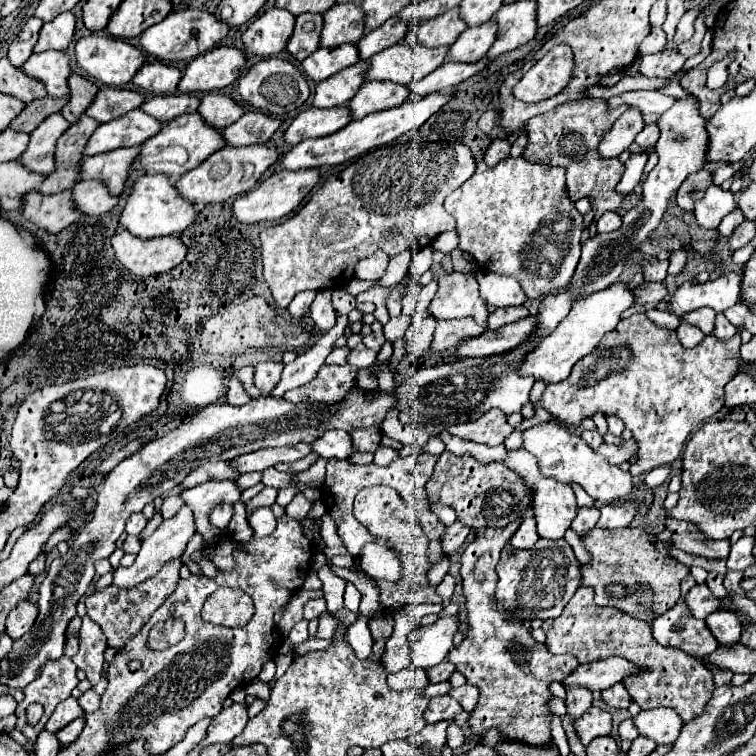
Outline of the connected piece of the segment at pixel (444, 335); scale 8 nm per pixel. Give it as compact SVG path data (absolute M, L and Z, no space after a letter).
M448 319L448 321L438 321L436 331L434 331L434 339L430 345L430 351L444 351L448 347L454 347L470 337L482 335L486 331L486 327L474 323L474 319Z

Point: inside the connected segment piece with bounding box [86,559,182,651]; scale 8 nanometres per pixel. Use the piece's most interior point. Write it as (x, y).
(120, 613)

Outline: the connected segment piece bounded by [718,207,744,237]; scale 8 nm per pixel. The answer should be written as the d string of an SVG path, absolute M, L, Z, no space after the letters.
M736 207L732 213L728 213L728 215L722 219L722 223L718 225L718 231L720 231L724 237L728 237L728 233L730 233L734 227L738 227L742 221L744 221L744 215L742 215L742 211Z

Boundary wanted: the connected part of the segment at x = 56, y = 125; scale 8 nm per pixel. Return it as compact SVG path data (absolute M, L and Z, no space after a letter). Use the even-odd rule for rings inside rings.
M60 113L50 115L36 127L36 131L30 133L30 143L18 161L24 163L28 171L48 175L50 171L54 171L56 141L66 129L68 129L68 121Z

